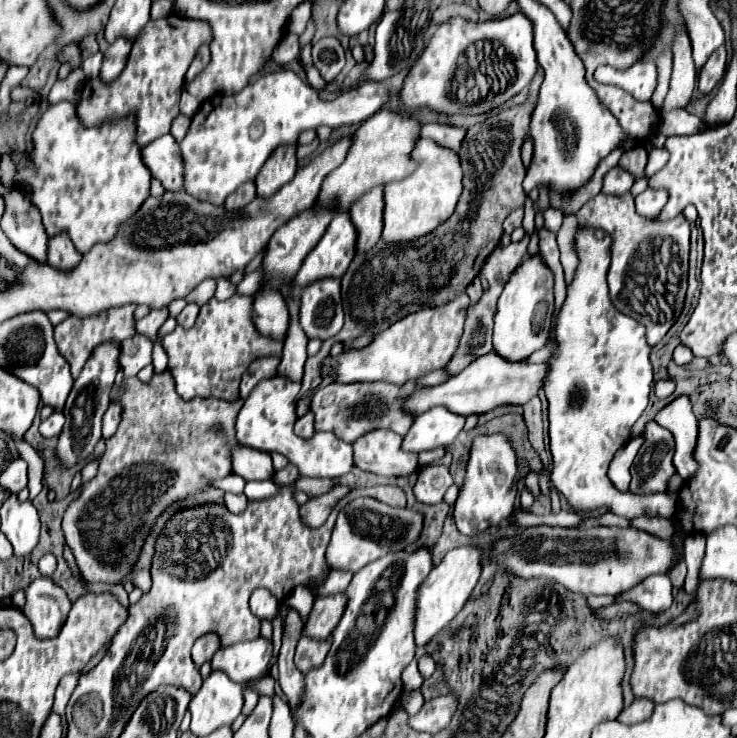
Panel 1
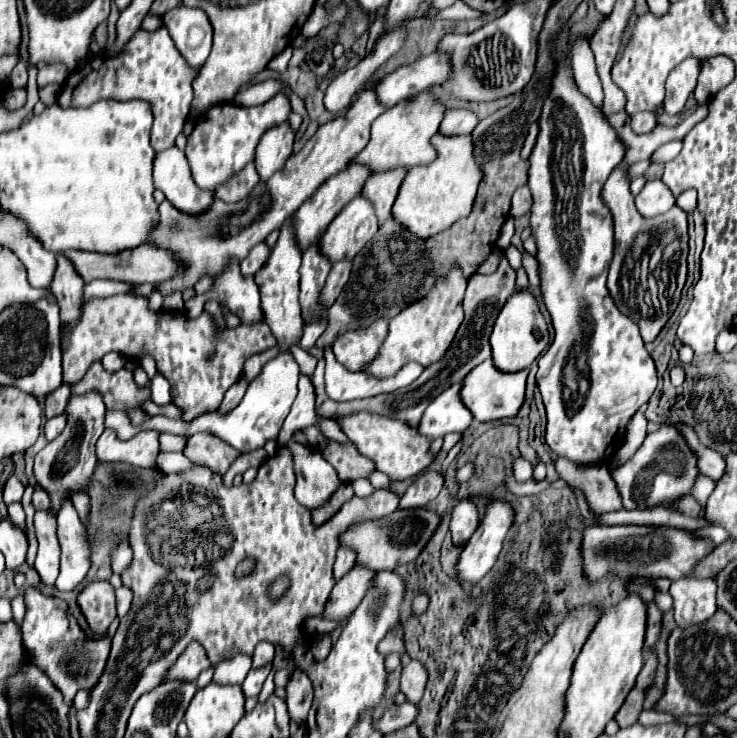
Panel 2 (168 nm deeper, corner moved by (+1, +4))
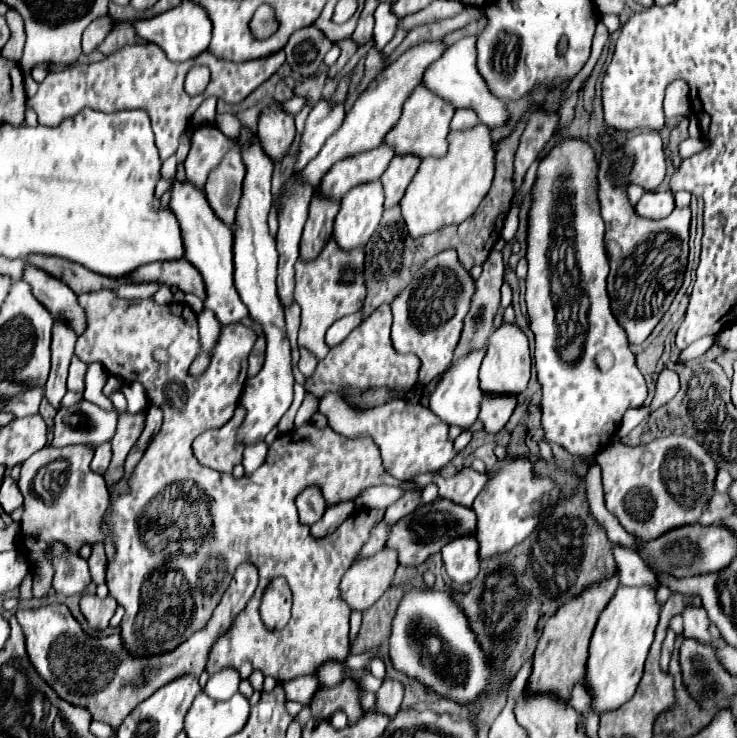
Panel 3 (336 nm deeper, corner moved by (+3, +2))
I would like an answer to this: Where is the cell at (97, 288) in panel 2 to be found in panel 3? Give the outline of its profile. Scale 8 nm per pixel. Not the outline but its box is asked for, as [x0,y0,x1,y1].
[116,283,158,299]

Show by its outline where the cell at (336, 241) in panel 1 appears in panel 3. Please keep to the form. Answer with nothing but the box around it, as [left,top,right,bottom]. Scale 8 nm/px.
[334,181,384,249]

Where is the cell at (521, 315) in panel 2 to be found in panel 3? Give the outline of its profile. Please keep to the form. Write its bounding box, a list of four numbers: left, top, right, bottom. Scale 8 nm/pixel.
[480,323,530,397]

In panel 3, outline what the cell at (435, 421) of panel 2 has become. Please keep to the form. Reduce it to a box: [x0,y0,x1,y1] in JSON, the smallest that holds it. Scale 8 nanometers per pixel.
[430,349,486,429]

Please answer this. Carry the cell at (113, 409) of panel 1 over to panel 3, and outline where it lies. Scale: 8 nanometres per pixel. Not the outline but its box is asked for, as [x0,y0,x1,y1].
[90,443,112,475]

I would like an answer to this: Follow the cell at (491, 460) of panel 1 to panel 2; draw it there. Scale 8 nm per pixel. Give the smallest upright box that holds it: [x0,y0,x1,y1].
[450,497,480,545]

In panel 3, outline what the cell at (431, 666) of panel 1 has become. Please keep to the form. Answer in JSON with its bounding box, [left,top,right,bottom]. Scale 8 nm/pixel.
[372,679,404,717]

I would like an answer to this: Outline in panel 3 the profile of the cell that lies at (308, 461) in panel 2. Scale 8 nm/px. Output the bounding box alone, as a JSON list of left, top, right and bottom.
[296,487,326,525]

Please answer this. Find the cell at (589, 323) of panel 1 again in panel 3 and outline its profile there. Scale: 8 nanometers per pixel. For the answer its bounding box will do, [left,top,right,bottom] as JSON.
[526,139,646,457]

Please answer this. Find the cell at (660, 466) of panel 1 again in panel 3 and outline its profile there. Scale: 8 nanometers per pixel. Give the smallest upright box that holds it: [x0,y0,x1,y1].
[596,435,716,541]

